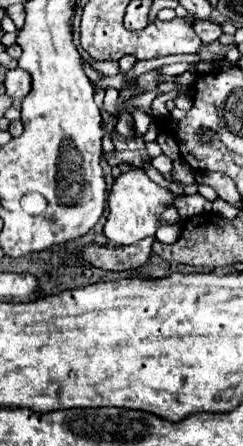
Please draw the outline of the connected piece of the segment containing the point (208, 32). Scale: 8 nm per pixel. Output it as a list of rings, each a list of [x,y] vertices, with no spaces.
[[[197,20],[195,24],[193,24],[193,30],[195,30],[195,34],[201,38],[201,42],[207,46],[207,44],[211,44],[211,42],[215,42],[223,32],[221,32],[221,26],[219,24],[215,24],[215,22],[211,22],[211,20]]]

